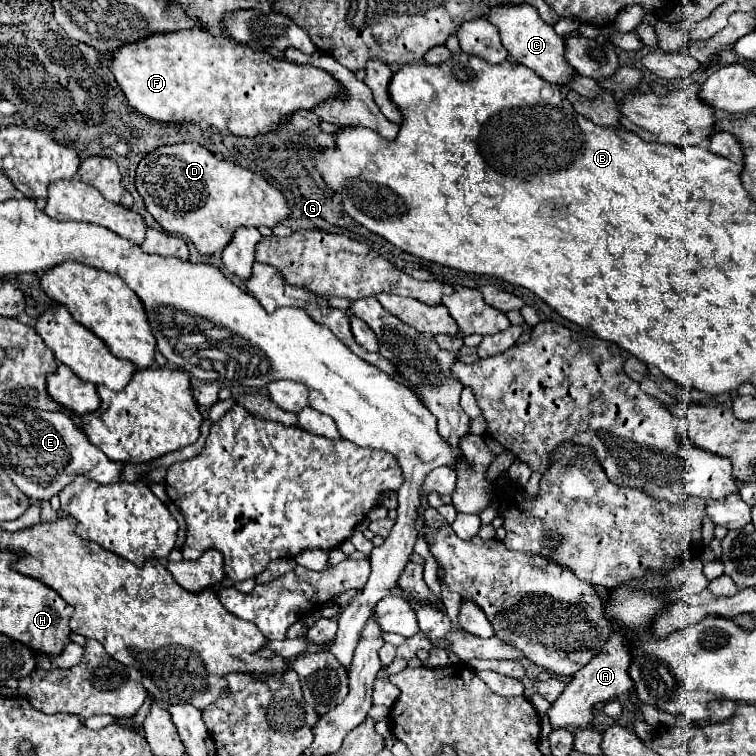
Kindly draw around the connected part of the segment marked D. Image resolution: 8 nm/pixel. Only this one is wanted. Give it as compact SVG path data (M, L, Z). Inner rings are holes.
M177 143L177 145L163 145L153 149L139 161L135 183L153 219L167 233L191 239L201 255L221 253L223 247L231 241L233 231L237 227L243 225L273 227L289 217L289 205L277 187L267 183L259 173L253 173L235 163L213 157L213 153L199 143Z

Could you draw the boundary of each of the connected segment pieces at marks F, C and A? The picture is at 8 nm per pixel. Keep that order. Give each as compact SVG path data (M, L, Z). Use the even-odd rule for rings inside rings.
M201 27L173 33L153 33L141 41L121 45L111 53L109 71L115 75L127 103L147 119L161 123L205 121L219 131L229 131L239 137L255 137L259 133L273 131L277 129L281 117L287 117L299 109L311 111L317 103L341 93L339 83L335 83L335 79L321 69L275 59L265 51L257 53L247 45L235 43L221 33L211 33Z
M529 3L497 5L497 7L491 7L489 13L485 13L483 17L489 23L495 23L495 27L499 29L499 35L501 35L501 43L509 51L513 61L533 69L545 81L563 85L575 73L573 67L569 67L567 61L563 59L563 37L557 35L551 25L543 23L543 19L539 19L535 7L531 7Z
M611 635L611 639L605 643L605 647L581 669L573 675L569 685L565 687L563 695L551 703L547 717L551 721L553 729L585 729L591 725L591 707L599 701L611 701L617 695L627 693L633 687L631 677L627 675L627 667L631 663L631 655L623 643L621 635Z

